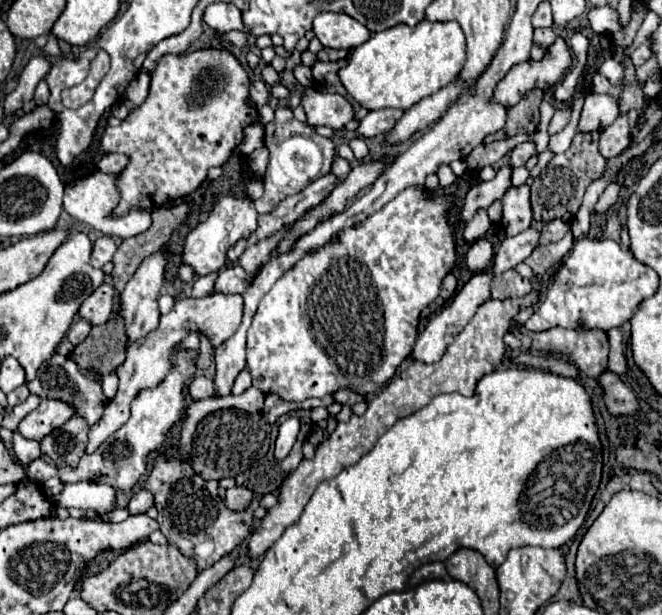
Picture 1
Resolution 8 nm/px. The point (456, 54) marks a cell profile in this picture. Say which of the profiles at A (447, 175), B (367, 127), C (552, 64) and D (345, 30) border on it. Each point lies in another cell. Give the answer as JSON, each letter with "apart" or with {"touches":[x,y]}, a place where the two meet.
{"A":"apart","B":{"touches":[387,107]},"C":"apart","D":{"touches":[361,43]}}

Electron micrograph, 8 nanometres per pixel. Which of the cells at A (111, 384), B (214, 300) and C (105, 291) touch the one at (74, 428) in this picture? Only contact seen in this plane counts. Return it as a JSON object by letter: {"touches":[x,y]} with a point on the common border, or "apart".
{"A":"apart","B":{"touches":[87,440]},"C":"apart"}

